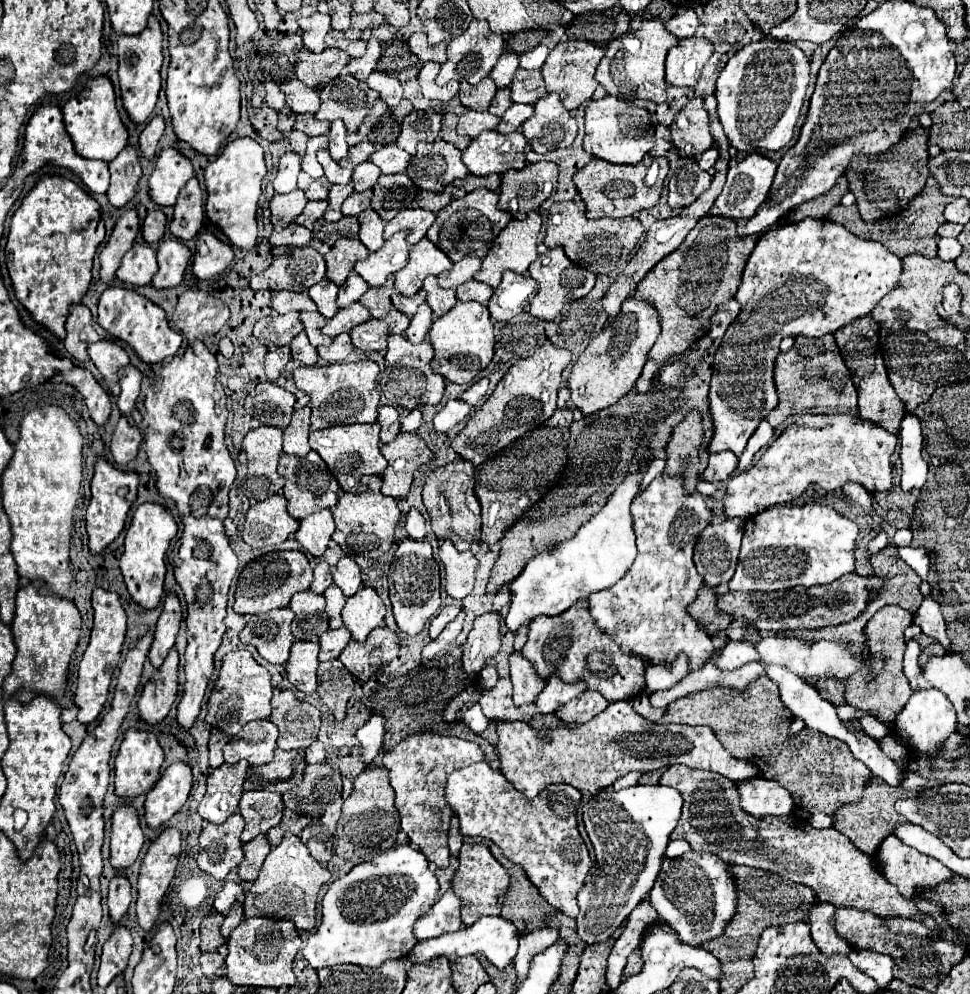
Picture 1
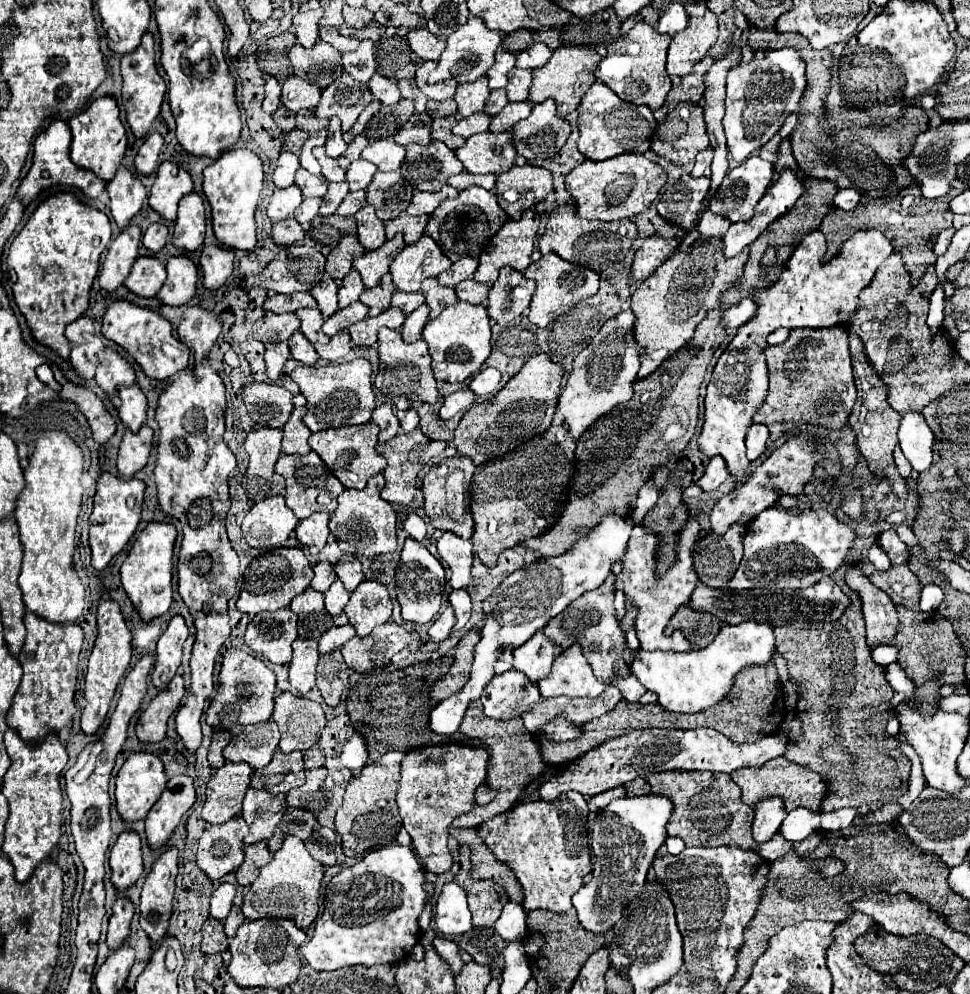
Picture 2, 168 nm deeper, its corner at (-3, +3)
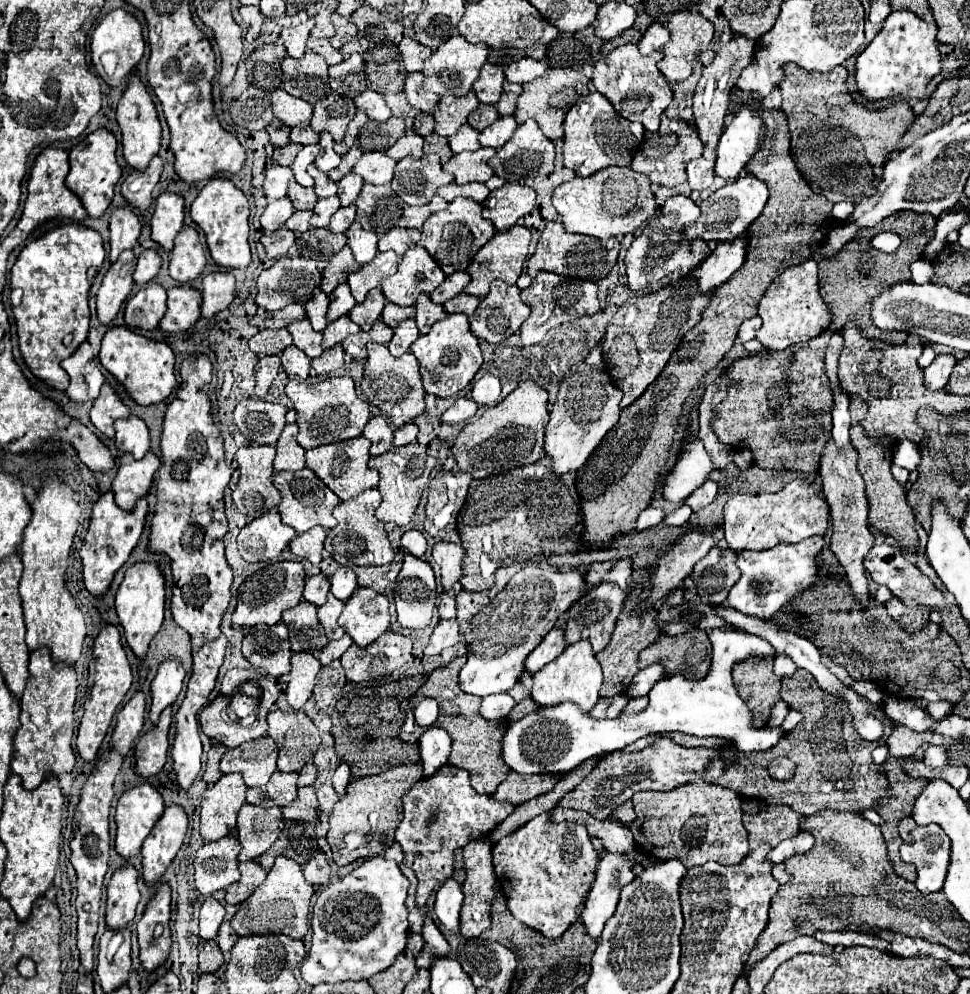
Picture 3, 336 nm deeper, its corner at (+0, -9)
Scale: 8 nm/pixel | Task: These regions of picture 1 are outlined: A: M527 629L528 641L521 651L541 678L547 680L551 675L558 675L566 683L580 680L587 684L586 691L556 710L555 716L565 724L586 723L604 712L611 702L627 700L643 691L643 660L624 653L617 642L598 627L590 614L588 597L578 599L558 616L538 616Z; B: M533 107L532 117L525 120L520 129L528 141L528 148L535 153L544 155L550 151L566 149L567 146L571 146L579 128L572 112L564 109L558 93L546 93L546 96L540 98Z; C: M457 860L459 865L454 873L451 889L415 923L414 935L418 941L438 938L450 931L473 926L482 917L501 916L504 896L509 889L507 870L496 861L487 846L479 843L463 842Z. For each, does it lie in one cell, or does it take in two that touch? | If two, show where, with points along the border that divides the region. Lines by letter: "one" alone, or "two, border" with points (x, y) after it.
A: two, border (587, 690), (599, 691), (610, 703)
B: one
C: two, border (451, 888), (460, 899), (460, 919), (465, 926)

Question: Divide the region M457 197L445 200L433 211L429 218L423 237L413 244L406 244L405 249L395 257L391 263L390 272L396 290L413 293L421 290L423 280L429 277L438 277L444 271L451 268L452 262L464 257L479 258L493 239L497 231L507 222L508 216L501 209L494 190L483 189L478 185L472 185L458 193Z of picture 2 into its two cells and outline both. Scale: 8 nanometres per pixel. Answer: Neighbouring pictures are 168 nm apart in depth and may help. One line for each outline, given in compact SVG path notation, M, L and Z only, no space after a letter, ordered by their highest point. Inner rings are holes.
M472 185L458 193L457 197L445 200L433 211L429 218L424 234L433 238L443 254L451 262L464 257L479 258L493 239L497 231L507 222L508 216L501 209L494 190L483 189Z
M424 234L416 243L406 244L405 249L391 263L390 272L396 290L413 293L421 290L423 280L429 277L437 278L438 275L450 269L451 264L451 260L443 254L433 238Z

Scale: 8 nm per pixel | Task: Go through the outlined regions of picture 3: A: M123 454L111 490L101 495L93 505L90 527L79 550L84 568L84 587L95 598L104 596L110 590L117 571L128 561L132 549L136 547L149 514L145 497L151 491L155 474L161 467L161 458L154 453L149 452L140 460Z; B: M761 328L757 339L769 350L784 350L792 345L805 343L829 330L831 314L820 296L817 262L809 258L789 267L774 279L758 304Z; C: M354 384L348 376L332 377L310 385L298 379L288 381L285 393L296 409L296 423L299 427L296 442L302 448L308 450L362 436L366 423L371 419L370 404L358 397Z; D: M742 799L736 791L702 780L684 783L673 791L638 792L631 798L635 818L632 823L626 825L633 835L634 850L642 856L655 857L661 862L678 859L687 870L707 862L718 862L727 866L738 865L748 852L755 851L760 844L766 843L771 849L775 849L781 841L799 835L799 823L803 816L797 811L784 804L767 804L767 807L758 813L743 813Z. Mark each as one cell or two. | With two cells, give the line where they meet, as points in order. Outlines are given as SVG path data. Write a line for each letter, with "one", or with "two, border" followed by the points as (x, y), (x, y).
A: two, border (111, 489), (114, 501), (126, 510), (133, 509), (135, 504), (142, 497), (144, 498)
B: one
C: one
D: two, border (743, 813), (742, 824), (746, 829), (749, 851)

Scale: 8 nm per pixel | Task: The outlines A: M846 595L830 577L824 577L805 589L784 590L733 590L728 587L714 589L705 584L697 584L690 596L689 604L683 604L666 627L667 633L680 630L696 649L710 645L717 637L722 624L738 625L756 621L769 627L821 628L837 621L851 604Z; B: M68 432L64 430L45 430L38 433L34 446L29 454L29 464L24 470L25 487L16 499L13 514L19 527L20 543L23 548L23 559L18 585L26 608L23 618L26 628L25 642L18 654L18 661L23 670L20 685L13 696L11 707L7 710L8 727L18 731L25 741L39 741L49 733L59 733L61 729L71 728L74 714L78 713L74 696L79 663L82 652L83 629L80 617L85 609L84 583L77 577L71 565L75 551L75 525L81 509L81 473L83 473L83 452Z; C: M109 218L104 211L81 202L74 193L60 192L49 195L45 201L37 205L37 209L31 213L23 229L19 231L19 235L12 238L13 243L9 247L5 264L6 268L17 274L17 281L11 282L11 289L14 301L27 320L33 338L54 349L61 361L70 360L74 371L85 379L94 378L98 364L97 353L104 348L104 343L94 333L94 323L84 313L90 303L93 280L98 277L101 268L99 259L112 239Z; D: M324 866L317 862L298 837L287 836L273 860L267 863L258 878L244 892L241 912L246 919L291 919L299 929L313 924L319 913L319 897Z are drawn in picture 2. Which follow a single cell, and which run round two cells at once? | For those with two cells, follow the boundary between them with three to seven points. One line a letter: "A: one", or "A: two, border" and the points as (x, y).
A: two, border (687, 606), (695, 610), (711, 613), (722, 623)
B: two, border (26, 610), (30, 610), (53, 622), (79, 622)
C: two, border (83, 314), (72, 320), (64, 329), (64, 336), (71, 345), (70, 359)
D: one

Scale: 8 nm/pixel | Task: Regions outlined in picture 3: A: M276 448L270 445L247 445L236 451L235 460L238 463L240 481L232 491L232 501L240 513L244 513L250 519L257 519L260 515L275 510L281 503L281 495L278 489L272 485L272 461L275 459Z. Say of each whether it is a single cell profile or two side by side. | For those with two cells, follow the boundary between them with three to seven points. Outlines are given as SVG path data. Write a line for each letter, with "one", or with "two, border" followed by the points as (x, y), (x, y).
A: one

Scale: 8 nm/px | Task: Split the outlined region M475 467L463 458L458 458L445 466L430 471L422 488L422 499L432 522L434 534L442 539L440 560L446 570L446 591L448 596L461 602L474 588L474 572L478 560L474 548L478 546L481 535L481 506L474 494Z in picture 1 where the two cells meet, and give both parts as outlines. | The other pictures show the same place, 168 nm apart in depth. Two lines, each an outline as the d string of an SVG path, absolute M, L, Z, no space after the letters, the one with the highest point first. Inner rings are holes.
M463 458L430 471L422 488L422 499L439 539L451 540L459 551L474 550L481 535L481 506L474 494L475 467Z
M442 539L440 544L440 560L446 570L446 591L448 596L461 602L474 588L474 572L478 560L474 550L459 551L451 540Z

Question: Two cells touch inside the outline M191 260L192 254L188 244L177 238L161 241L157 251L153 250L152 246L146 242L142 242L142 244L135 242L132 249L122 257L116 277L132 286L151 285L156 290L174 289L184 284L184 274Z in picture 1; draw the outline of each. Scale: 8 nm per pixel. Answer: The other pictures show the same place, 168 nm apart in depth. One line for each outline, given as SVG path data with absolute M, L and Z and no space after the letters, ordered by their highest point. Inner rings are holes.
M177 238L161 241L157 250L158 273L154 275L151 286L156 290L167 290L183 285L191 260L192 254L186 242Z
M135 242L132 249L122 257L116 277L126 284L144 287L151 285L154 275L158 273L158 267L157 251L146 242Z

